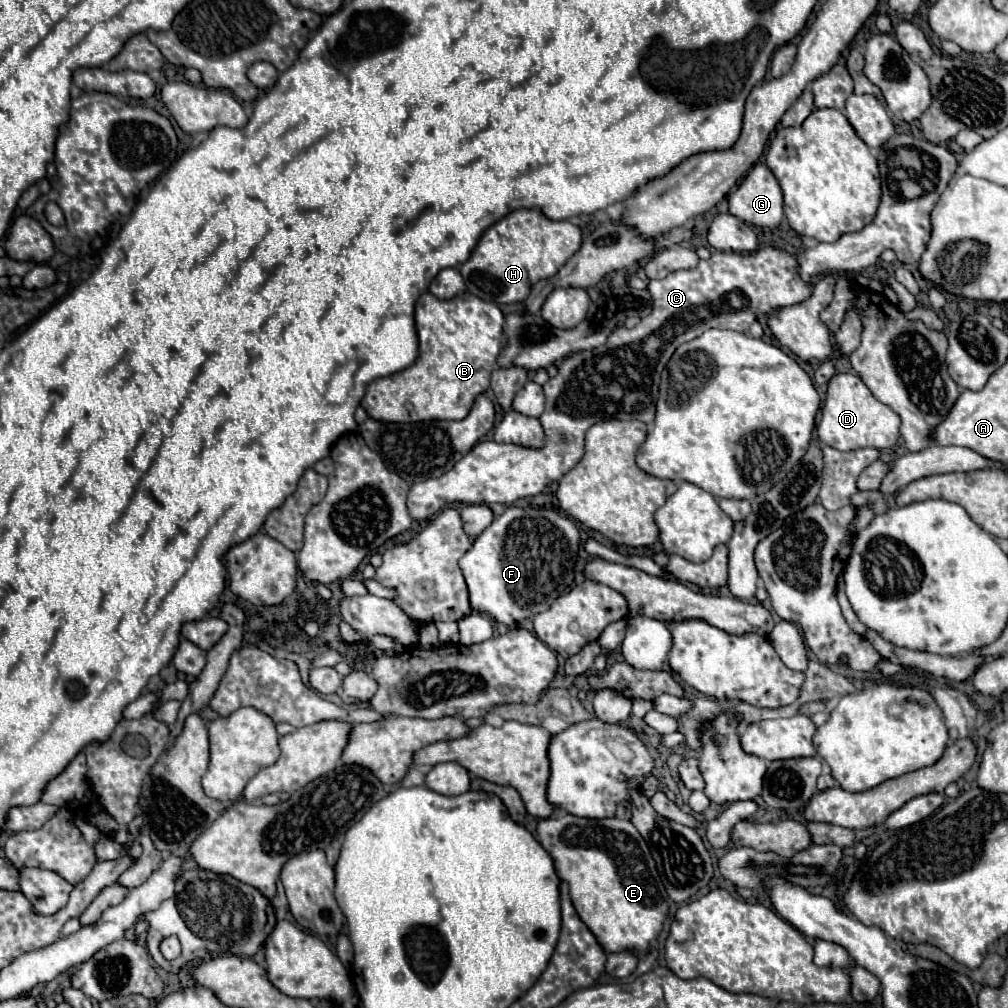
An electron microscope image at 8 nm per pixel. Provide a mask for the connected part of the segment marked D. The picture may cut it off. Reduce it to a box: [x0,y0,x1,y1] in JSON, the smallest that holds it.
[817,373,899,451]

